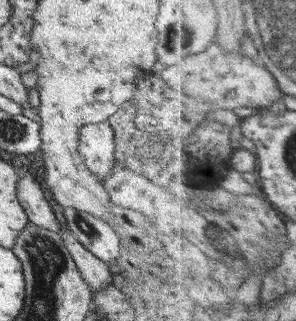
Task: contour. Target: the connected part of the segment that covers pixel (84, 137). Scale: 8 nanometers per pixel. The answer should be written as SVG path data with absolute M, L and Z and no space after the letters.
M108 121L83 125L77 137L77 151L85 166L101 181L115 166L114 130Z

